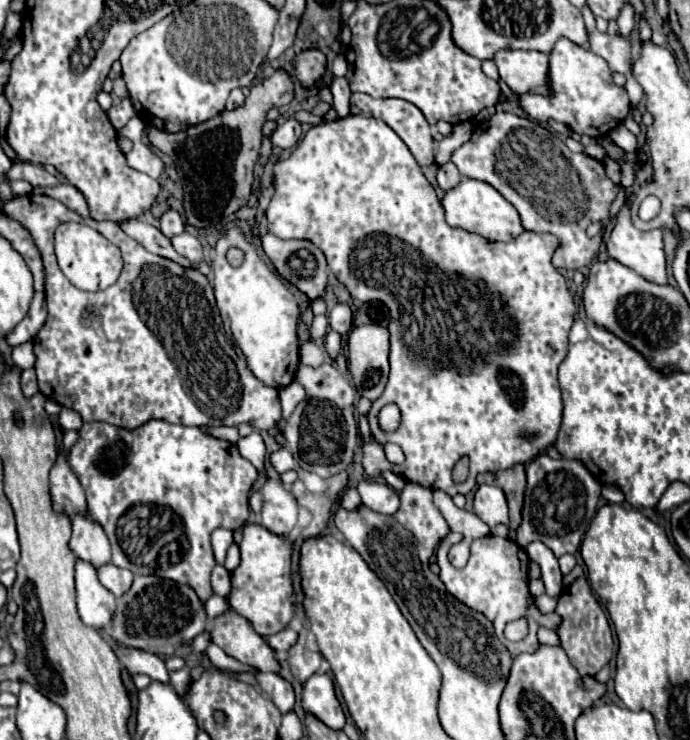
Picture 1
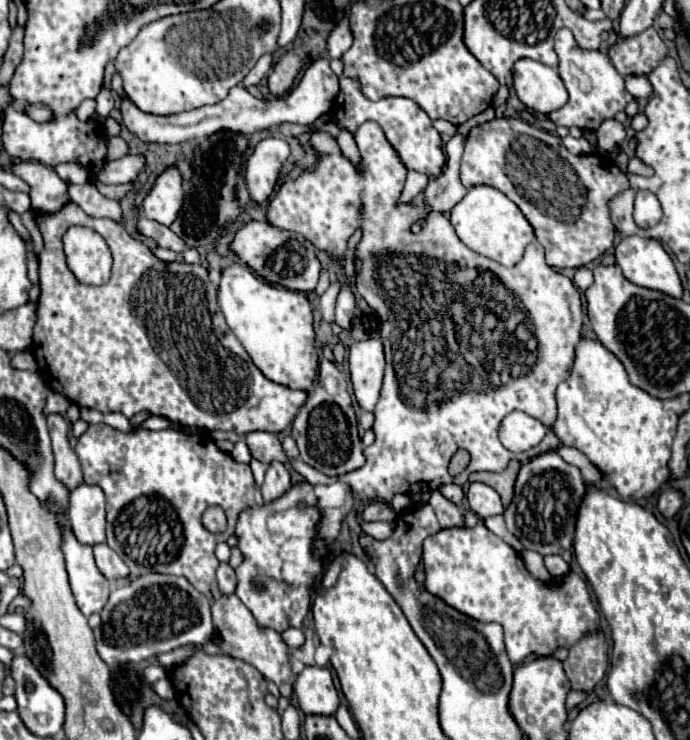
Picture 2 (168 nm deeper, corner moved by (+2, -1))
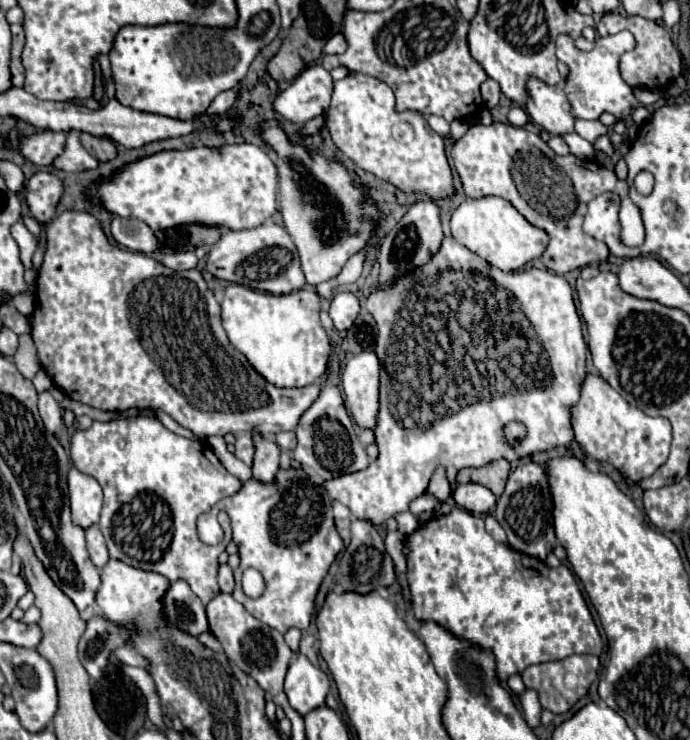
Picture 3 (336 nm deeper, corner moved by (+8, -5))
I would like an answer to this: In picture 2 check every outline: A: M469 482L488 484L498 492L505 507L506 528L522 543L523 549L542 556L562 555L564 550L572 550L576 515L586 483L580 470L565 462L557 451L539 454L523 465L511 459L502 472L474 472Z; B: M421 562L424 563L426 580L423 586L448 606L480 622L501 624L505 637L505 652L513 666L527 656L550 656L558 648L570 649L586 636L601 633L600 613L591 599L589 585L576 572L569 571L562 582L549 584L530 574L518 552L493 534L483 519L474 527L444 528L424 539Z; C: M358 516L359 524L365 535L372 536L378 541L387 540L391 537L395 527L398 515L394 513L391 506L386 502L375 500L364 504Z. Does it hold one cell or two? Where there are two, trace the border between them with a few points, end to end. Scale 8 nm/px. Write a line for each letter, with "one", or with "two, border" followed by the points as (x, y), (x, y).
A: two, border (521, 465), (517, 471), (511, 499), (505, 507)
B: one
C: two, border (359, 516), (365, 521), (395, 520)

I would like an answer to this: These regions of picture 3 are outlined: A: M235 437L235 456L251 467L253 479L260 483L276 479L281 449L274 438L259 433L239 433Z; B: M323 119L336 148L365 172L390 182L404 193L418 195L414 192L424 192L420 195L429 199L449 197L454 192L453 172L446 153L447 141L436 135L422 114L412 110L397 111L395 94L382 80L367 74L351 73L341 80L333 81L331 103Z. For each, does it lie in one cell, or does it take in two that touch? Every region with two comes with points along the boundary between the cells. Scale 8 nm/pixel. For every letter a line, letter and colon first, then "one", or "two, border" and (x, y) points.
A: two, border (253, 433), (252, 444), (255, 449), (251, 466)
B: one

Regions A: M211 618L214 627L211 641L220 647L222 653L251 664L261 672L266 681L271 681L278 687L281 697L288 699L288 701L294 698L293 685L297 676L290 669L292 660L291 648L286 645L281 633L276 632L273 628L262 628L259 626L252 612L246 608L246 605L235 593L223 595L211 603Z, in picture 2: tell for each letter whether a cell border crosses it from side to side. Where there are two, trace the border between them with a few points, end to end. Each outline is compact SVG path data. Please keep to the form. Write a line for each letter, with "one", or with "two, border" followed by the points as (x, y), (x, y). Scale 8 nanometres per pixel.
A: one

